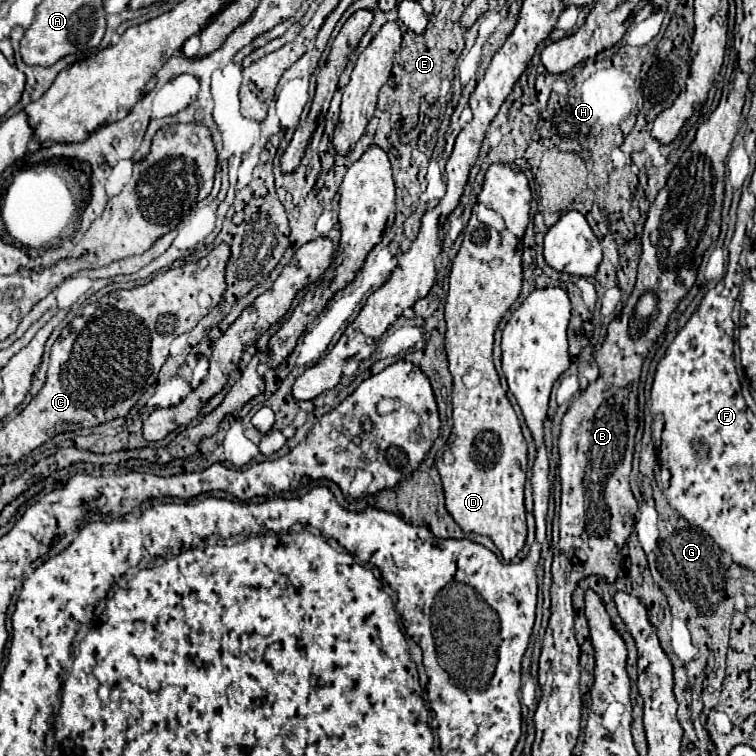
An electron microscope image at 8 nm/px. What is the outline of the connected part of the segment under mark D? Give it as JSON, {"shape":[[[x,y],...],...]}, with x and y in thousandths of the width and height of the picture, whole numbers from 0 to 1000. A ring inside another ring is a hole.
{"shape":[[[648,218],[648,224],[643,226],[643,234],[640,234],[640,245],[638,245],[638,253],[632,258],[632,269],[643,271],[646,276],[653,276],[664,290],[667,290],[667,303],[664,306],[656,306],[653,300],[646,300],[640,295],[635,295],[632,290],[622,290],[619,292],[619,300],[614,306],[614,319],[611,319],[611,327],[606,332],[606,337],[601,340],[601,348],[595,356],[595,385],[593,385],[593,396],[590,396],[590,411],[587,411],[587,419],[590,419],[590,467],[593,467],[594,491],[601,499],[601,512],[598,512],[598,554],[601,554],[601,565],[598,565],[598,573],[593,578],[593,591],[595,591],[595,599],[601,602],[601,612],[598,615],[581,614],[581,604],[577,607],[577,618],[585,634],[585,644],[589,657],[589,669],[593,673],[593,679],[598,681],[598,687],[608,694],[611,702],[624,702],[624,705],[632,705],[632,708],[643,708],[653,716],[653,721],[659,724],[659,729],[664,731],[664,739],[667,742],[677,742],[693,724],[693,716],[696,716],[696,679],[693,679],[693,639],[696,639],[696,583],[690,578],[690,570],[688,570],[688,557],[669,525],[669,517],[661,512],[661,501],[659,501],[659,493],[653,488],[653,480],[651,480],[651,456],[653,456],[653,438],[659,433],[659,427],[664,425],[667,414],[677,406],[677,401],[685,396],[688,390],[688,382],[690,382],[690,311],[696,306],[696,298],[698,298],[698,290],[701,290],[701,266],[704,266],[704,253],[701,253],[701,245],[698,245],[698,237],[690,226],[683,226],[677,224],[675,218]]]}

